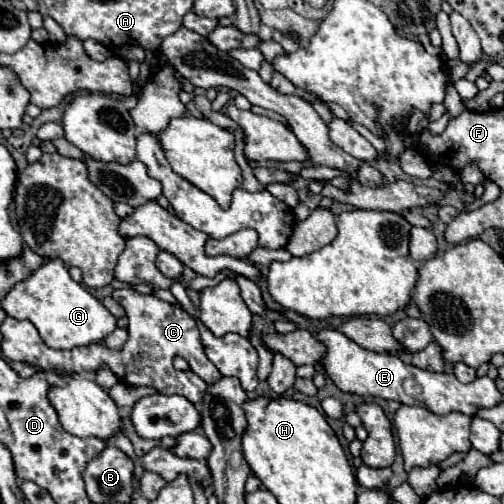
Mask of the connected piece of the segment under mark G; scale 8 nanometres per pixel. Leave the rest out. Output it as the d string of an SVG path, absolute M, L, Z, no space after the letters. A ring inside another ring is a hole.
M47 260L37 270L33 270L27 280L19 282L3 296L1 308L11 318L27 318L33 322L45 344L55 350L71 350L75 346L101 342L117 326L109 310L69 276L61 260Z

